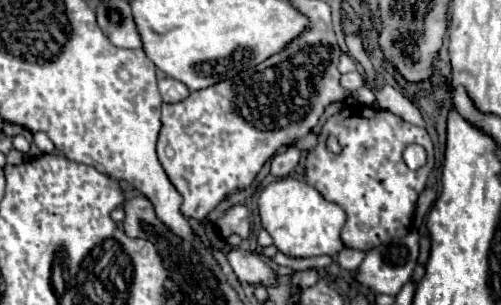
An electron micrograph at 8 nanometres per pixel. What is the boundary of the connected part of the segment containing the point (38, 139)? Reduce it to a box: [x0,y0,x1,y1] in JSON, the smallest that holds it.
[33,132,55,153]

